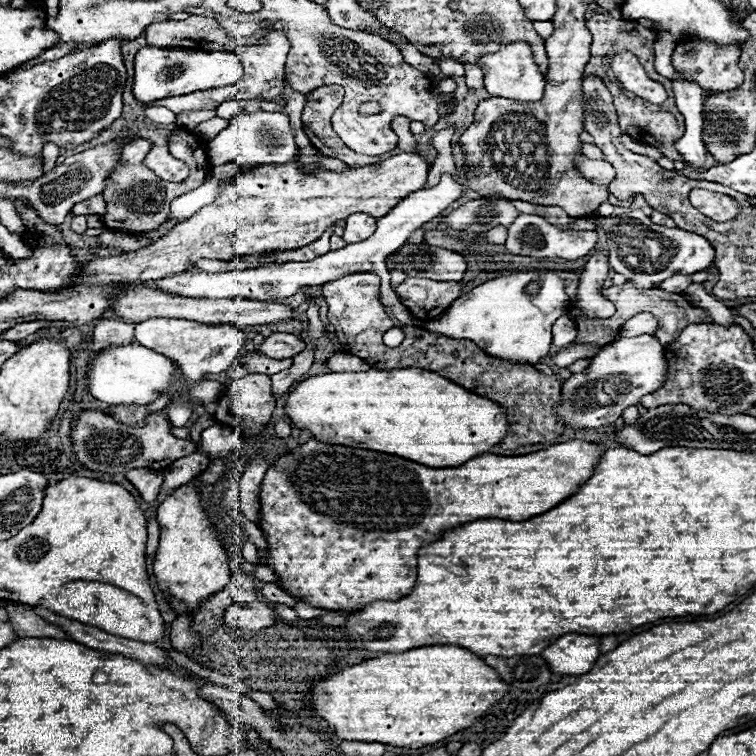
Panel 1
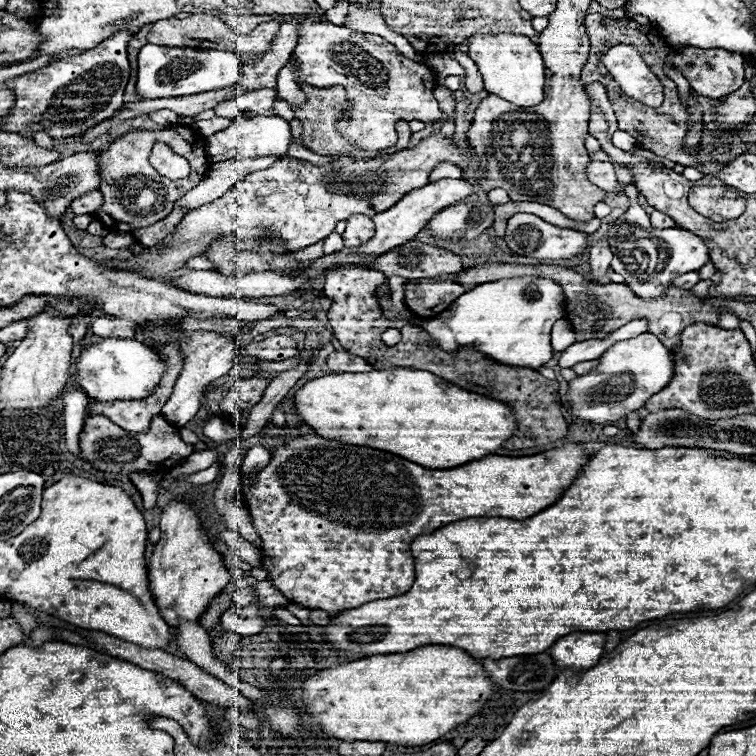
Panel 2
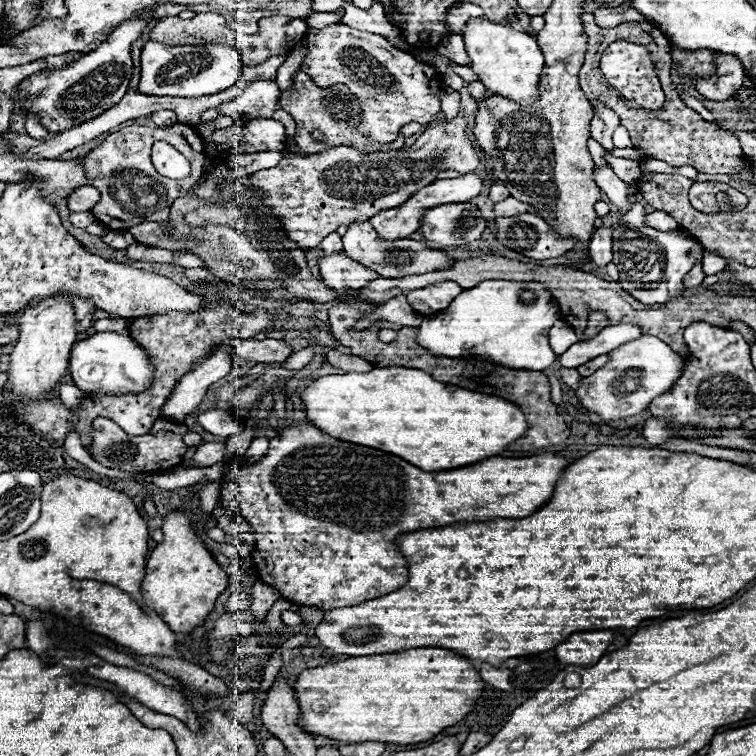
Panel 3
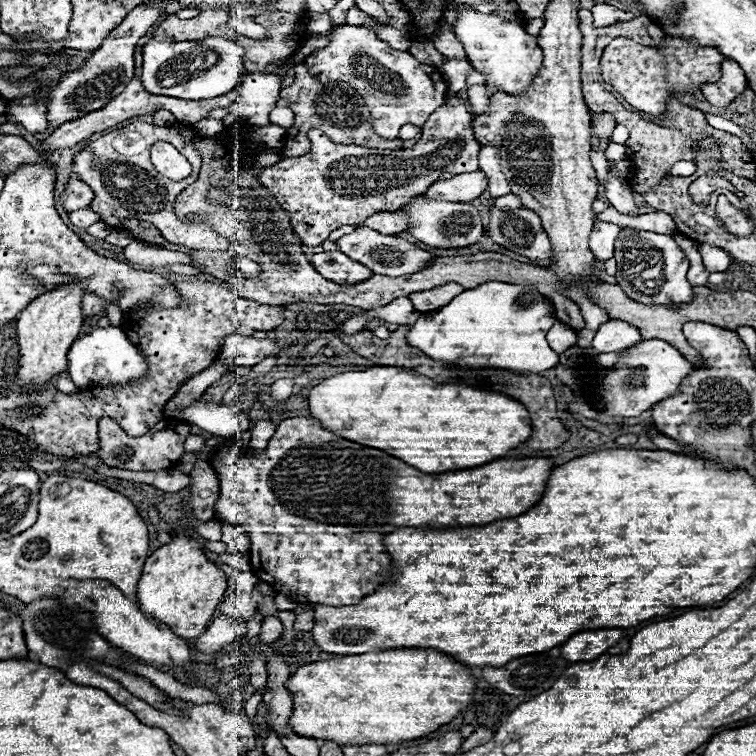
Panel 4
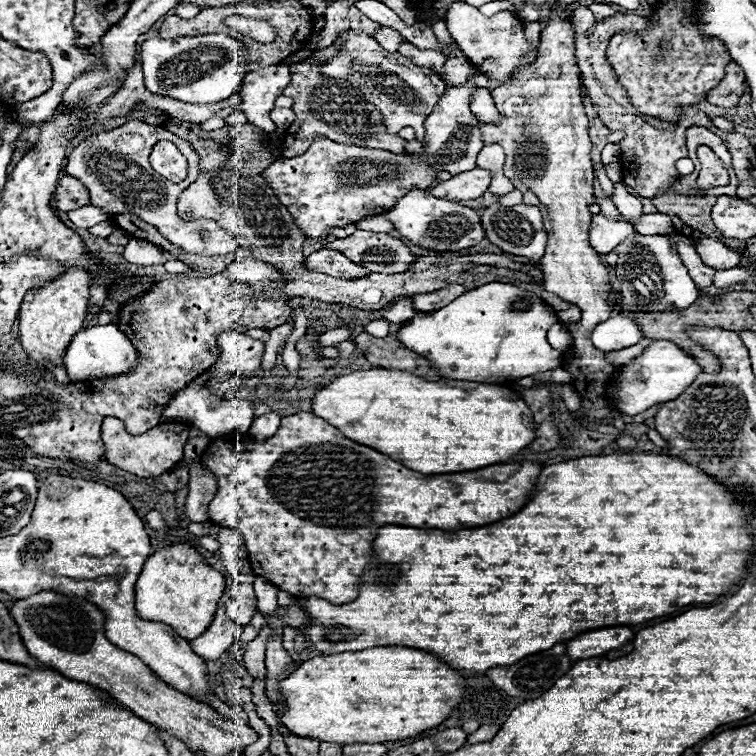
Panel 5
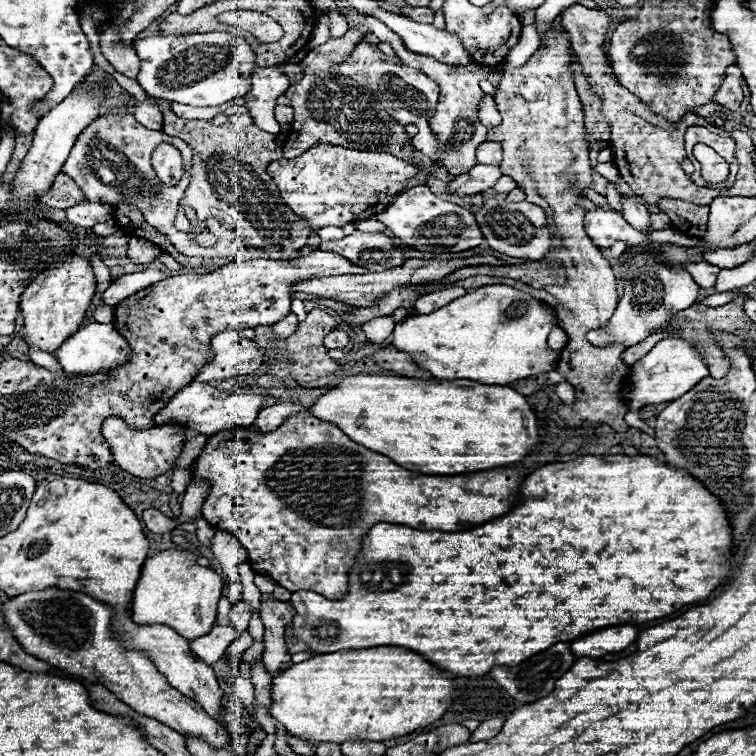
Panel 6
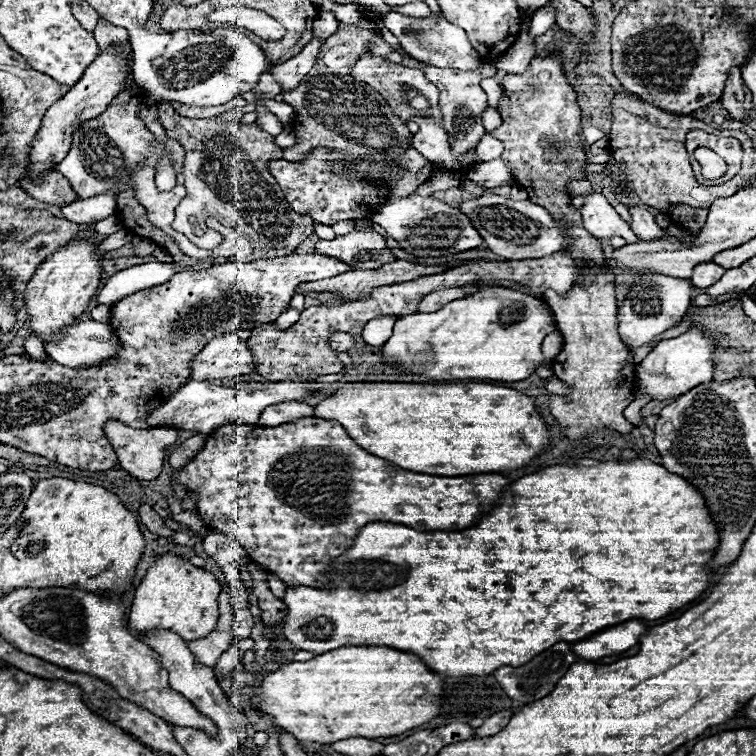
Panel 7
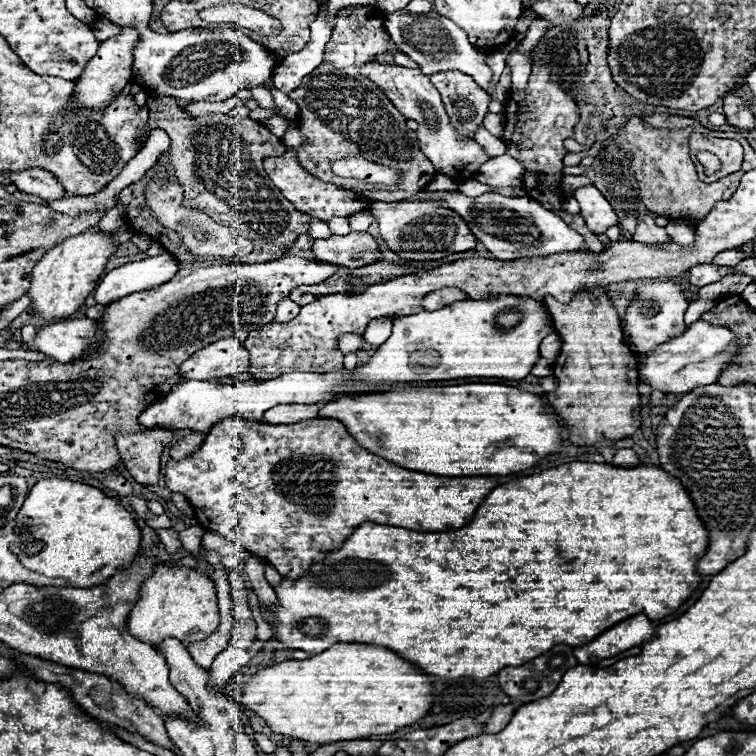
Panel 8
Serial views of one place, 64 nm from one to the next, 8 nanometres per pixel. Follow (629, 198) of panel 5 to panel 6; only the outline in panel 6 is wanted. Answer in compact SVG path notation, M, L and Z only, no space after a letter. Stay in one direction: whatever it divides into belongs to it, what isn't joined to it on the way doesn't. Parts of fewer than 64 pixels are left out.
M622 196L622 216L630 222L632 228L640 230L642 234L650 234L650 212L644 208L644 204L636 202L634 198Z

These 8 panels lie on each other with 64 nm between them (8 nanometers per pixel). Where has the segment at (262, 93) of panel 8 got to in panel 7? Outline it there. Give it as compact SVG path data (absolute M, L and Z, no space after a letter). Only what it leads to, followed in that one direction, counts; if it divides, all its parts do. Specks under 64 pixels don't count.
M262 100L262 106L264 106L268 112L276 114L278 120L280 120L286 128L294 122L294 108L292 108L292 106L288 106L288 104L284 104L284 102L276 102L276 100Z

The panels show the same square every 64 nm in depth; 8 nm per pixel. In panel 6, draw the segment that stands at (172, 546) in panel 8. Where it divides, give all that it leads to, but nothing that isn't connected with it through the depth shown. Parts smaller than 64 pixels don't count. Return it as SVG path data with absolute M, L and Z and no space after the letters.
M148 508L142 514L142 522L146 524L148 530L152 530L154 534L168 534L174 530L174 522L170 518L166 518L160 510Z

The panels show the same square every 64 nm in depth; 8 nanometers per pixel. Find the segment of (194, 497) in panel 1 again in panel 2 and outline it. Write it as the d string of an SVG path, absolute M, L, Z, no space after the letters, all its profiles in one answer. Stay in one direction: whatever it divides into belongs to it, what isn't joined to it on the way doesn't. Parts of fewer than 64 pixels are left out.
M172 500L160 516L160 528L162 538L150 558L148 586L162 618L172 628L178 628L182 620L196 622L200 618L204 608L210 606L212 598L216 598L216 594L220 594L228 586L230 574L220 554L212 548L196 512L188 502Z

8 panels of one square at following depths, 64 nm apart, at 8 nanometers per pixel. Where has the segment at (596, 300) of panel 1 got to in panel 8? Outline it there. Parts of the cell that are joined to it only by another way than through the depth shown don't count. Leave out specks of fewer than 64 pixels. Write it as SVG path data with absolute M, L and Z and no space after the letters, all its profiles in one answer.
M592 184L588 186L580 186L574 190L574 194L568 194L572 198L578 200L580 204L580 216L586 220L588 228L594 234L604 234L608 230L608 226L618 224L618 216L612 210L612 206L608 204L608 200L600 194L600 190Z

